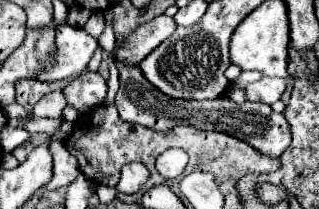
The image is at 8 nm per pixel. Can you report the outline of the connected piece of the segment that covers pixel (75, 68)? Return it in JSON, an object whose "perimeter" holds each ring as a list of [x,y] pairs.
{"perimeter":[[[60,24],[56,26],[56,50],[54,50],[54,64],[48,68],[42,68],[34,80],[40,82],[54,82],[54,80],[64,80],[70,76],[80,74],[96,46],[98,40],[92,38],[90,34],[86,34],[82,28],[74,28],[70,24]]]}

